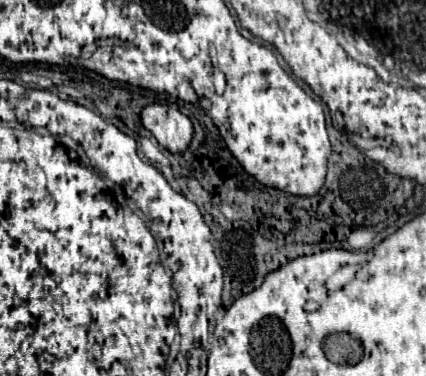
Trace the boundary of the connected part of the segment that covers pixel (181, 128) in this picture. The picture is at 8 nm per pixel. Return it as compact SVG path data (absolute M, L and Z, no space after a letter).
M150 104L142 110L142 124L150 130L158 144L164 146L168 152L184 152L194 136L194 126L188 116L178 112L176 108Z

